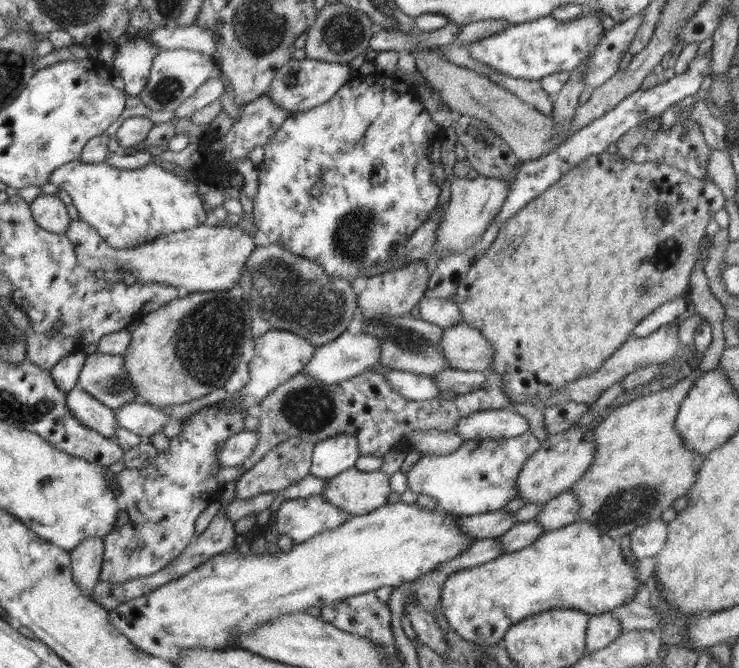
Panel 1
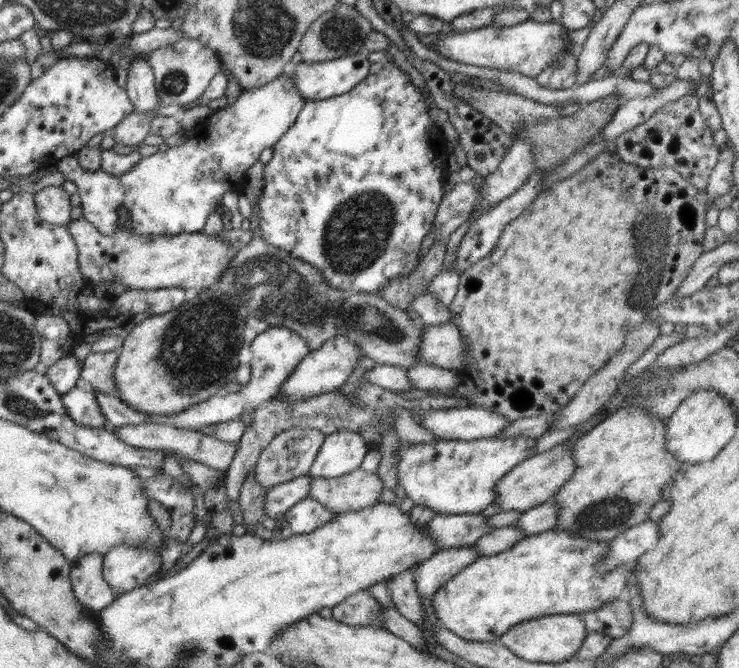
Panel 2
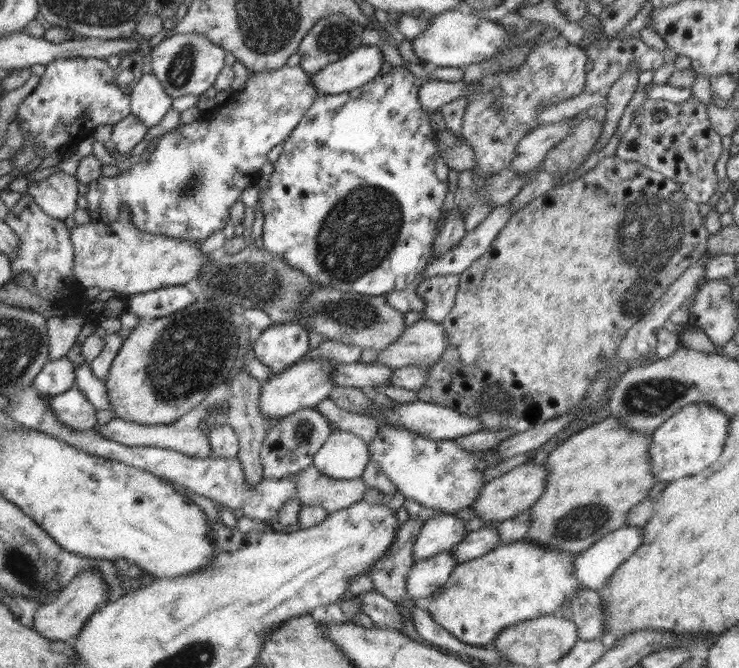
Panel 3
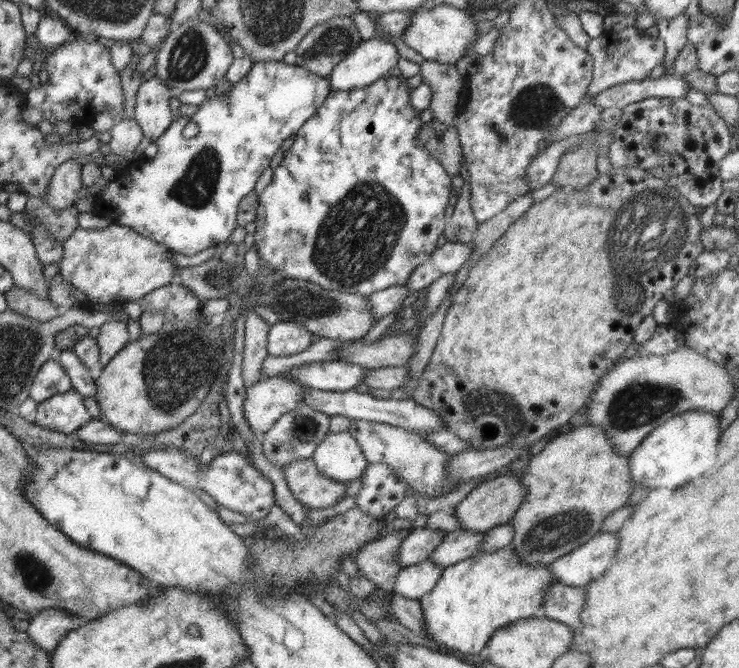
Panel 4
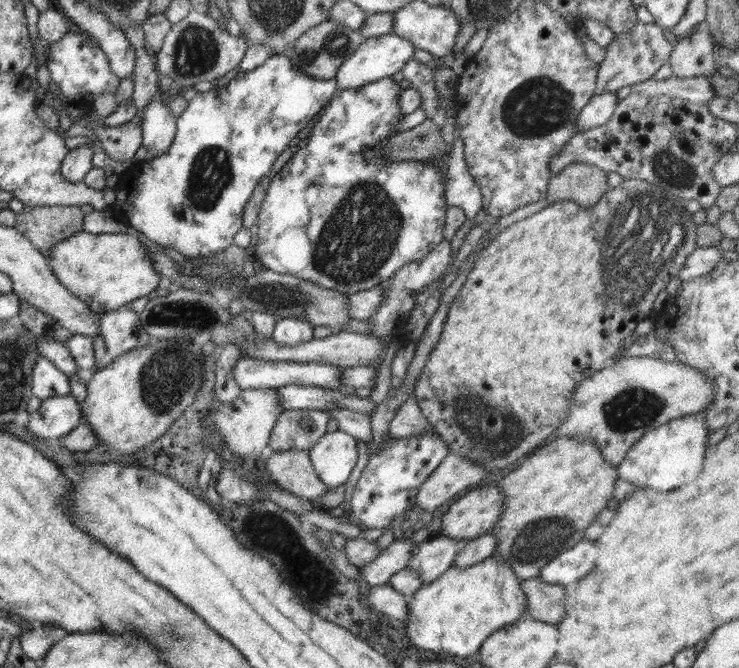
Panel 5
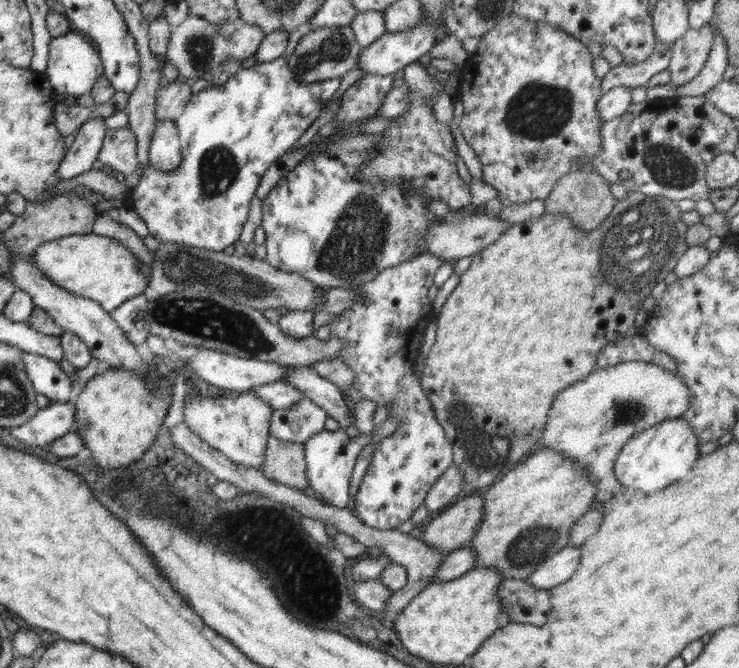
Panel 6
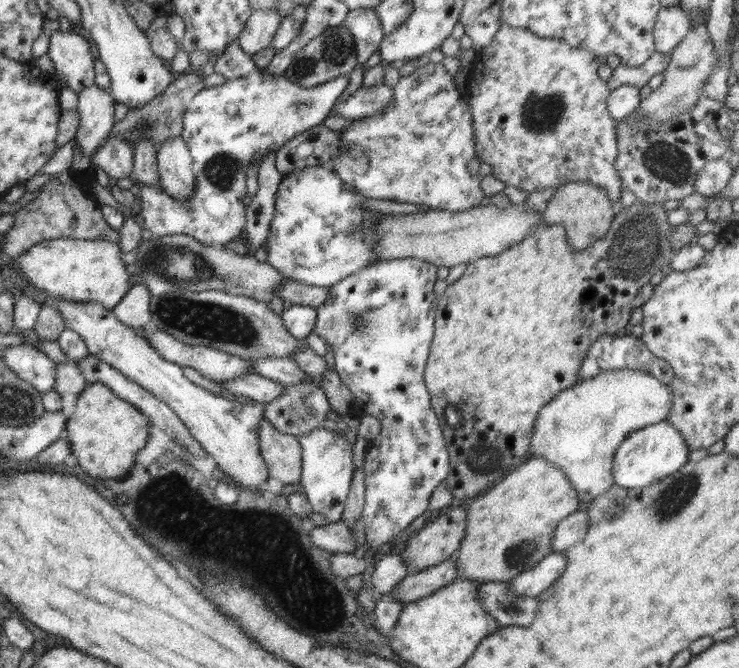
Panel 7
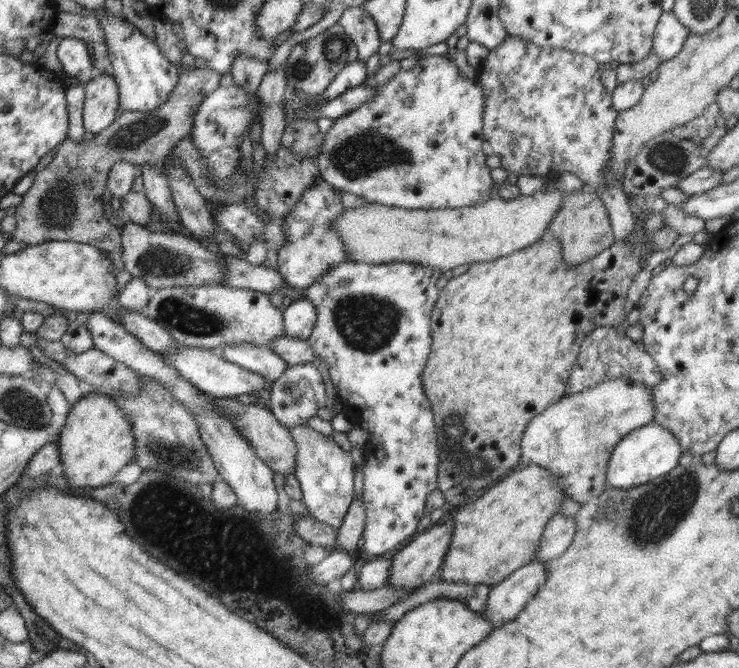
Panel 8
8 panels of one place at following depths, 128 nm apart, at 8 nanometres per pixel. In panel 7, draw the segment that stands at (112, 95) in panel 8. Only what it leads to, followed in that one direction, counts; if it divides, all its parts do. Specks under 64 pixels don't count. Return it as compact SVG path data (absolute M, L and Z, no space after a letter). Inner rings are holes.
M97 84L78 93L79 125L73 138L86 158L91 158L109 138L115 125L114 105L115 99L110 95L110 91Z

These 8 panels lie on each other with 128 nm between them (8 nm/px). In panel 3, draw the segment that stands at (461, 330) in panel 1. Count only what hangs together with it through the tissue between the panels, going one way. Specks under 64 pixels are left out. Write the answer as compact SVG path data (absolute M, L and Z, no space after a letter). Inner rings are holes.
M420 318L412 326L406 325L404 334L400 336L399 340L391 342L384 350L378 350L378 359L374 363L382 363L390 370L412 365L428 368L443 357L446 349L447 338L445 328L441 323Z

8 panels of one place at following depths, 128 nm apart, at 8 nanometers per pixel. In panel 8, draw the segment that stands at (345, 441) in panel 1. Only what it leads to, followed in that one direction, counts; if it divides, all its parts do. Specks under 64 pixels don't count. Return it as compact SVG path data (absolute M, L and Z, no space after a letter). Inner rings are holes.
M292 426L287 430L296 444L295 477L310 516L338 530L354 502L354 467L350 452L342 450L331 436L323 436L308 426Z

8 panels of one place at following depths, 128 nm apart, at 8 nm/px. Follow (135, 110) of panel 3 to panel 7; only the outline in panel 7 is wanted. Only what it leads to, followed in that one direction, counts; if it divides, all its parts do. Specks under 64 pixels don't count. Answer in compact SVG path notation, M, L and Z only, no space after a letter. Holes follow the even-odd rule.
M181 136L167 138L157 148L158 175L163 189L177 201L189 201L193 186L193 160Z

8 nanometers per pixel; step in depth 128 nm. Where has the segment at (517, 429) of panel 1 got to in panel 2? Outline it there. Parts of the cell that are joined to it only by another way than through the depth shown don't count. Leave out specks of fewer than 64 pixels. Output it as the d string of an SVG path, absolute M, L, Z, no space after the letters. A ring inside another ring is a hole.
M459 407L430 411L418 423L438 441L474 441L498 437L511 422L484 408Z

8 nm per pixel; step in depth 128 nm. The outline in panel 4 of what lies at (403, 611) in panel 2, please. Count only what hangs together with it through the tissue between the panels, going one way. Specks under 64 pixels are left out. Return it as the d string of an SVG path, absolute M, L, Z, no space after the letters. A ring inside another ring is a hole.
M390 527L380 539L363 544L355 554L354 561L360 574L373 582L376 588L383 589L384 584L395 582L396 575L401 572L397 554L409 531Z

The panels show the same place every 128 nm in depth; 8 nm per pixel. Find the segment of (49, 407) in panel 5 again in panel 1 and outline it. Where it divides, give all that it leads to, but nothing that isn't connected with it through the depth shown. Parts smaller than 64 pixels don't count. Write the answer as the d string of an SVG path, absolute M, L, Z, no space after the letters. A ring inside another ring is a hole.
M77 387L66 394L66 404L71 415L84 426L96 430L104 438L115 439L116 430L121 426L112 409Z

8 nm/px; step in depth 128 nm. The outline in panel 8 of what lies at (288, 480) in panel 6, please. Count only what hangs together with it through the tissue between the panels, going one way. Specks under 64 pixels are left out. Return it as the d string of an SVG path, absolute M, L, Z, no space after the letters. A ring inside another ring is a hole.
M204 394L204 396L210 398L214 414L220 415L223 419L228 419L234 425L234 430L252 446L256 454L274 472L280 472L285 476L295 472L296 444L294 444L290 432L276 420L265 402L257 404L257 406L253 404L243 406L234 397L212 397L208 394Z

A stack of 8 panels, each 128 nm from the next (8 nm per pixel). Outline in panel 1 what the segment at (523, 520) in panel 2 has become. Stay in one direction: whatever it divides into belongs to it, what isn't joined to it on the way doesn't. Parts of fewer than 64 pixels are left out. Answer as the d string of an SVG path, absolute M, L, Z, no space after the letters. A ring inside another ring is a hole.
M572 490L558 494L542 506L536 522L546 531L573 523L579 518L578 500Z

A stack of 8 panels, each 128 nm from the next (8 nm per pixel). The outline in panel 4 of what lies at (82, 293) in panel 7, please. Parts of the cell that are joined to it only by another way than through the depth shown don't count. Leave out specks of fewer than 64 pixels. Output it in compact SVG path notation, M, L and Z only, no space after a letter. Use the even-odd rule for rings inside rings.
M112 223L103 229L78 227L63 242L59 273L65 282L85 294L86 299L82 303L92 306L92 302L96 302L96 306L92 307L101 309L105 305L137 301L145 294L176 281L179 268L172 261L167 246L142 236L127 226Z

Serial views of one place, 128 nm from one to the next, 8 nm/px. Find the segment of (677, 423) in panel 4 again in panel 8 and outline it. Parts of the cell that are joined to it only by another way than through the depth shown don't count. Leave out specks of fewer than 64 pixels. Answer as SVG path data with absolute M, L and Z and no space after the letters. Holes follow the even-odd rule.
M652 422L631 433L620 440L612 451L607 466L607 481L610 486L617 489L630 489L646 484L653 478L668 474L679 464L682 455L681 445L668 430Z

